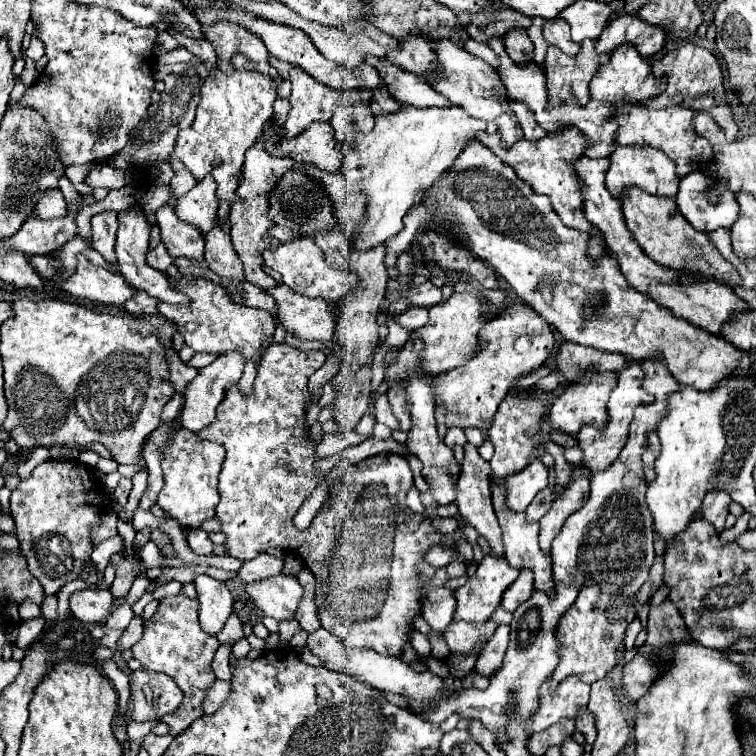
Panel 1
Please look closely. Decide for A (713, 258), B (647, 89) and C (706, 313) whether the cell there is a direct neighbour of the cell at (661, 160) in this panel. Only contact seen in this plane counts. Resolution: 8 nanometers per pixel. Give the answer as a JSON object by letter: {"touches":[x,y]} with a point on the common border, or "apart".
{"A":{"touches":[646,191]},"B":"apart","C":{"touches":[604,182]}}

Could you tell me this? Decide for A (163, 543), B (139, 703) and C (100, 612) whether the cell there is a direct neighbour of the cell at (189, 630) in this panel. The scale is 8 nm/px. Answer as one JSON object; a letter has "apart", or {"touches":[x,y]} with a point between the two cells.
{"A":"apart","B":{"touches":[176,685]},"C":"apart"}

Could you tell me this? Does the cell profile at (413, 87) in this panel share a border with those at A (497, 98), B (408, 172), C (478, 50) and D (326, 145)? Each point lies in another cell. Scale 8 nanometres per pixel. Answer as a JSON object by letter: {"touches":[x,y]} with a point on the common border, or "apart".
{"A":{"touches":[438,92]},"B":{"touches":[425,106]},"C":"apart","D":"apart"}

